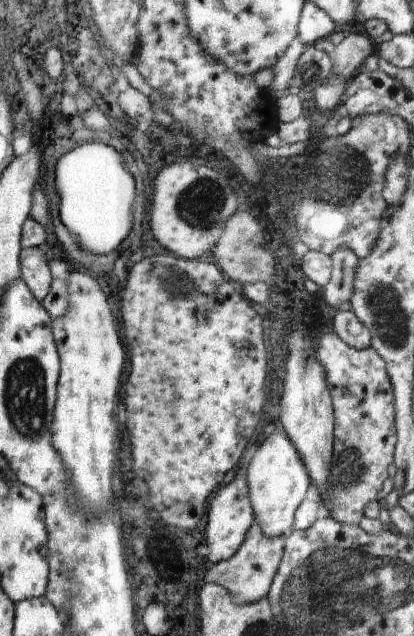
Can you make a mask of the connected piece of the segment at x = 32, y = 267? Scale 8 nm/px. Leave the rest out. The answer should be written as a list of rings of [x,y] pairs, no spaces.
[[[23,247],[20,255],[20,278],[31,289],[32,295],[42,302],[50,292],[52,275],[45,255],[45,248]]]

